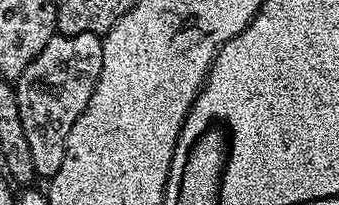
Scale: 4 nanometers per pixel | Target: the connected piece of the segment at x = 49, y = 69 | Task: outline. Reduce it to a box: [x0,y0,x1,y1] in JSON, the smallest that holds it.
[17,33,104,180]

